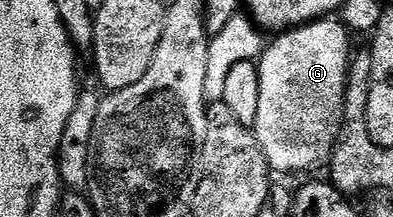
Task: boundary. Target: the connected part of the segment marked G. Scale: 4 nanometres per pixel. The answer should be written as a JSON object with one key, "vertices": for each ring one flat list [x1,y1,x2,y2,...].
{"vertices":[[328,16,278,36,257,60,259,103,251,130,270,169,289,174,309,170,332,157,345,113,351,34,340,19]]}

